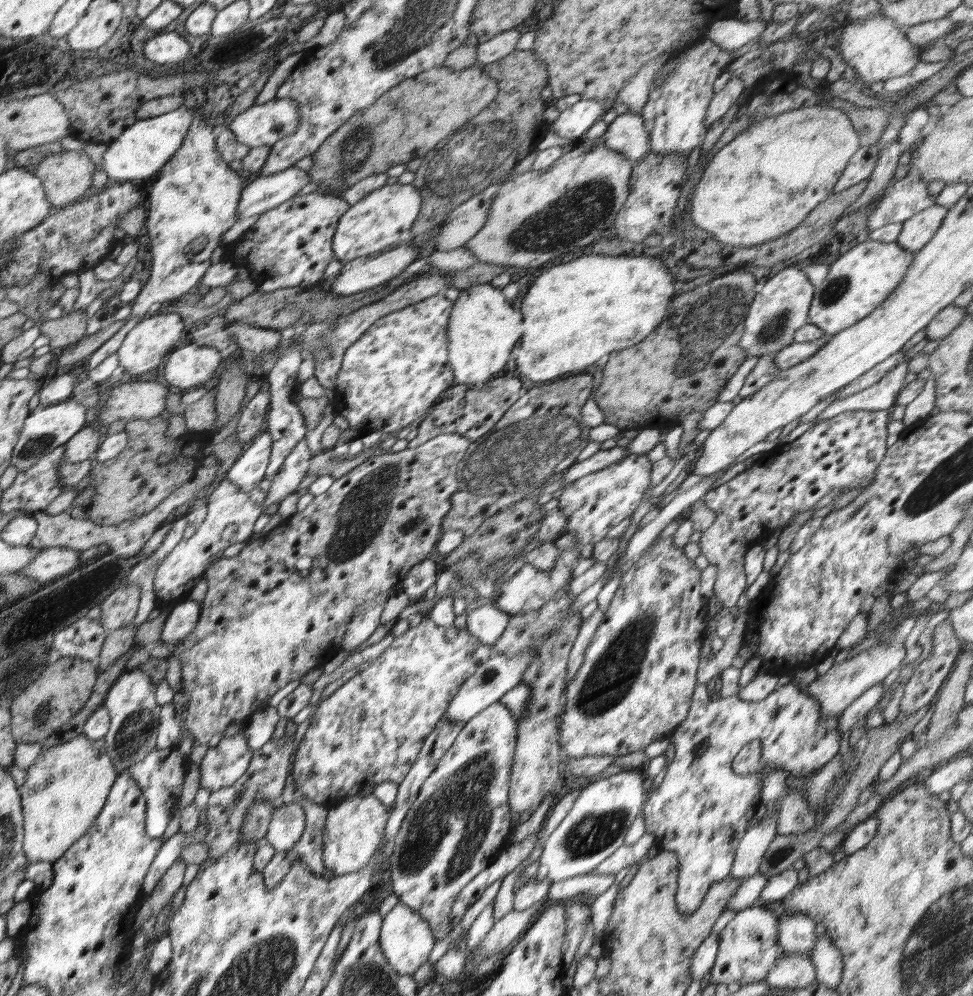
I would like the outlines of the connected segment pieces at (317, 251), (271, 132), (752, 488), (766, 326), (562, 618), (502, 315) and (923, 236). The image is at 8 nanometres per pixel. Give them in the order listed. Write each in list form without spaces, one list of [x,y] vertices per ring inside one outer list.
[[[318,191],[302,196],[290,197],[286,202],[263,212],[258,220],[246,230],[236,242],[225,246],[228,259],[236,267],[248,269],[252,265],[252,280],[258,280],[258,293],[270,293],[281,288],[303,286],[304,288],[321,285],[323,274],[335,257],[332,249],[336,225],[350,204],[336,194],[325,195]]]
[[[272,98],[264,104],[254,104],[232,119],[227,126],[236,137],[238,142],[251,148],[257,146],[272,146],[286,135],[295,132],[299,125],[299,104],[291,98]]]
[[[852,410],[817,422],[796,440],[789,444],[778,444],[767,455],[751,461],[743,472],[703,496],[705,505],[716,514],[716,521],[703,532],[697,543],[709,564],[718,567],[713,596],[722,606],[735,610],[737,600],[742,598],[746,590],[747,580],[743,568],[744,555],[749,548],[762,544],[775,528],[784,528],[790,518],[806,512],[832,490],[839,488],[839,494],[842,494],[853,488],[864,490],[870,486],[887,449],[887,426],[890,418],[888,410]]]
[[[794,266],[778,272],[776,276],[772,276],[772,278],[765,283],[762,290],[756,293],[756,297],[753,299],[746,319],[744,320],[744,332],[742,333],[742,338],[739,340],[739,345],[740,348],[745,350],[747,357],[758,356],[760,358],[766,355],[773,356],[782,347],[792,343],[796,330],[808,323],[808,314],[810,306],[812,306],[814,291],[815,287],[809,282],[807,274],[802,272],[802,270],[798,270],[798,268],[794,268]]]
[[[570,582],[566,583],[560,590],[557,590],[552,598],[548,599],[538,610],[535,611],[520,611],[516,614],[509,615],[509,621],[504,632],[499,636],[499,639],[491,644],[490,654],[492,657],[516,656],[523,650],[528,650],[537,646],[537,651],[530,661],[530,664],[525,668],[521,684],[527,684],[531,688],[529,701],[527,702],[526,712],[522,715],[518,722],[518,740],[516,740],[516,750],[514,752],[514,764],[512,764],[512,774],[509,786],[509,807],[511,812],[523,813],[528,808],[535,808],[544,801],[548,794],[552,794],[555,790],[557,780],[560,775],[560,746],[559,736],[556,732],[558,718],[562,715],[560,712],[560,696],[562,696],[563,688],[565,688],[565,678],[567,677],[567,666],[573,642],[576,640],[583,620],[580,612],[571,613],[572,603],[575,601],[575,596],[568,593]]]
[[[490,283],[464,289],[456,298],[446,331],[448,362],[452,367],[455,385],[468,386],[468,389],[474,390],[486,388],[488,382],[492,382],[492,378],[498,377],[498,373],[506,366],[512,350],[516,348],[514,344],[521,338],[521,333],[517,333],[516,328],[512,326],[512,324],[516,324],[516,322],[512,322],[512,320],[516,320],[512,316],[520,316],[513,308],[515,299],[512,302],[508,301],[502,291],[494,288]]]
[[[934,204],[918,214],[913,214],[912,218],[902,223],[902,230],[895,243],[906,251],[920,251],[936,234],[948,209],[947,206]]]

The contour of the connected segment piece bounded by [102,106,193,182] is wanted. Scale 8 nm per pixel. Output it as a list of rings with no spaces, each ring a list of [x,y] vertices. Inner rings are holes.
[[[178,107],[172,112],[134,122],[107,145],[102,156],[102,171],[112,181],[142,181],[157,174],[165,162],[180,148],[193,121],[192,109]]]

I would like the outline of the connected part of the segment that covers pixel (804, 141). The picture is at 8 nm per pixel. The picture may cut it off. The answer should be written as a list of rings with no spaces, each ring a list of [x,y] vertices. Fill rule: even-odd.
[[[800,107],[765,118],[726,144],[726,148],[709,162],[710,168],[706,166],[691,198],[690,220],[698,228],[714,234],[718,242],[732,248],[758,246],[776,240],[794,230],[813,208],[833,194],[833,186],[860,147],[856,129],[840,109]]]

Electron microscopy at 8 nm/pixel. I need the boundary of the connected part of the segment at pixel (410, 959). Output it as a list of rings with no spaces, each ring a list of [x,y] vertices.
[[[400,902],[383,917],[379,943],[394,970],[398,974],[410,976],[427,961],[432,947],[436,944],[430,925],[417,912]]]

